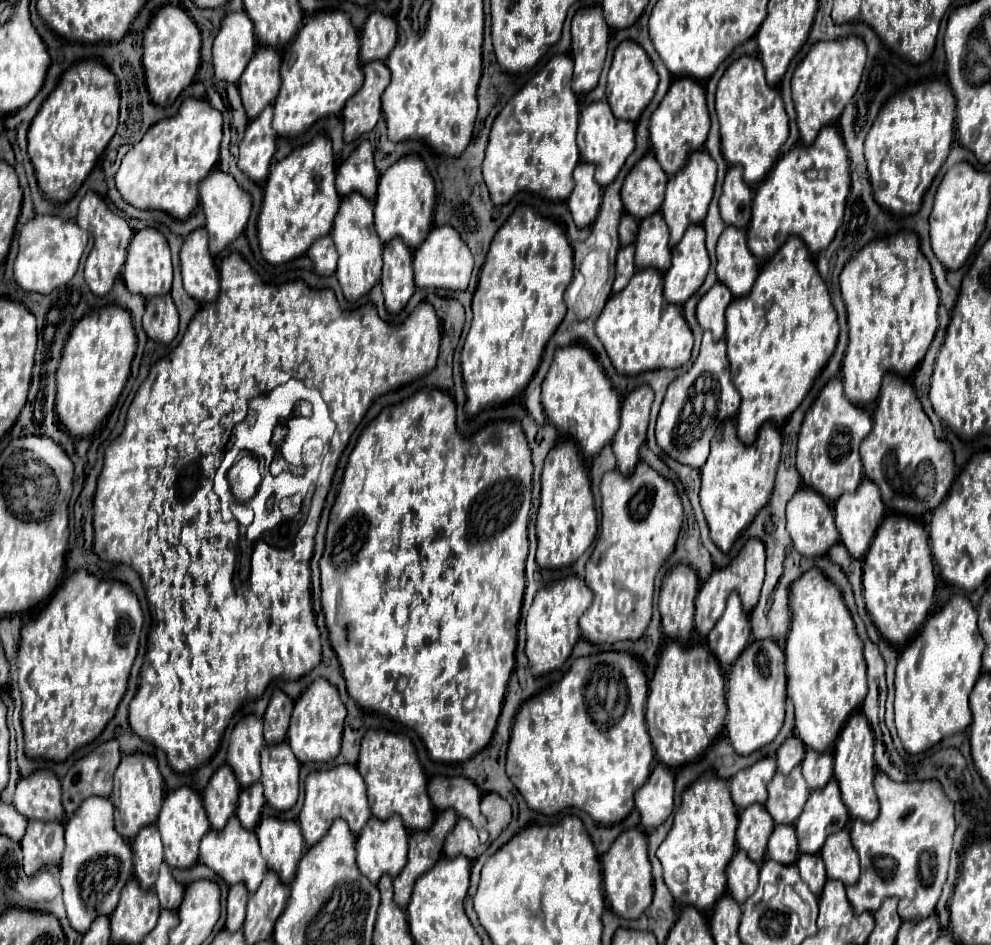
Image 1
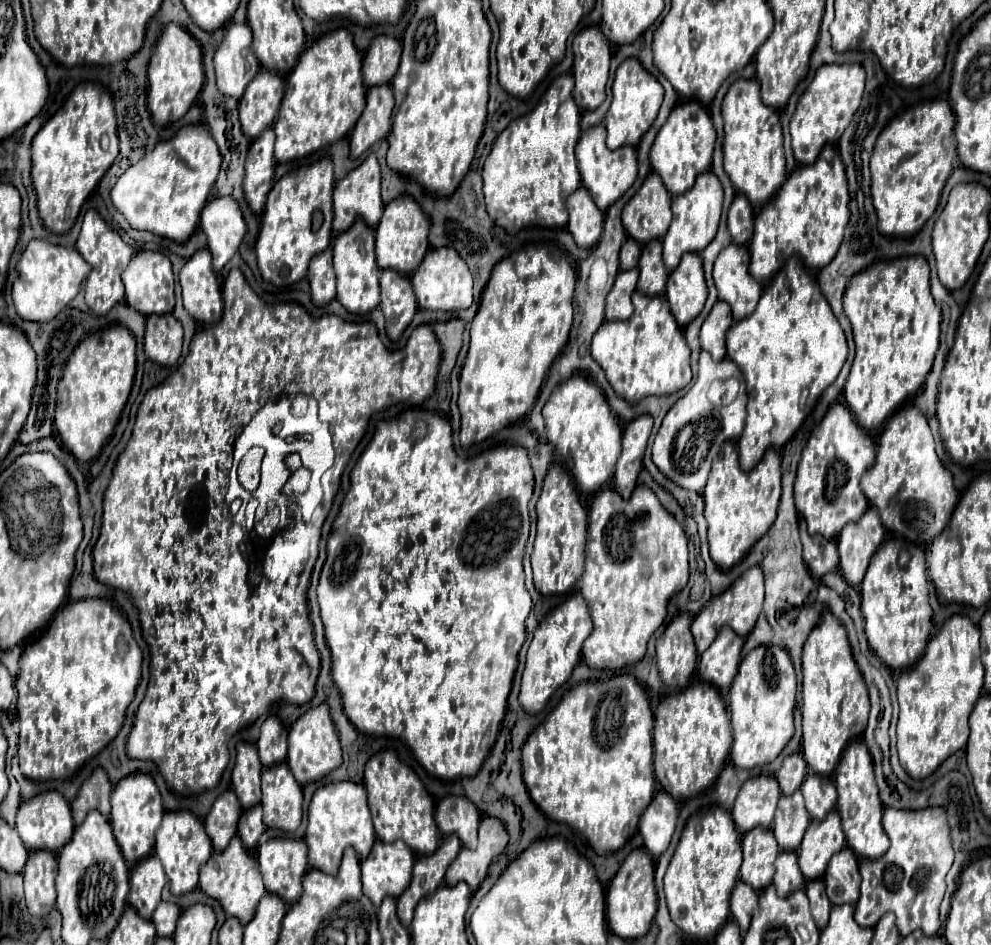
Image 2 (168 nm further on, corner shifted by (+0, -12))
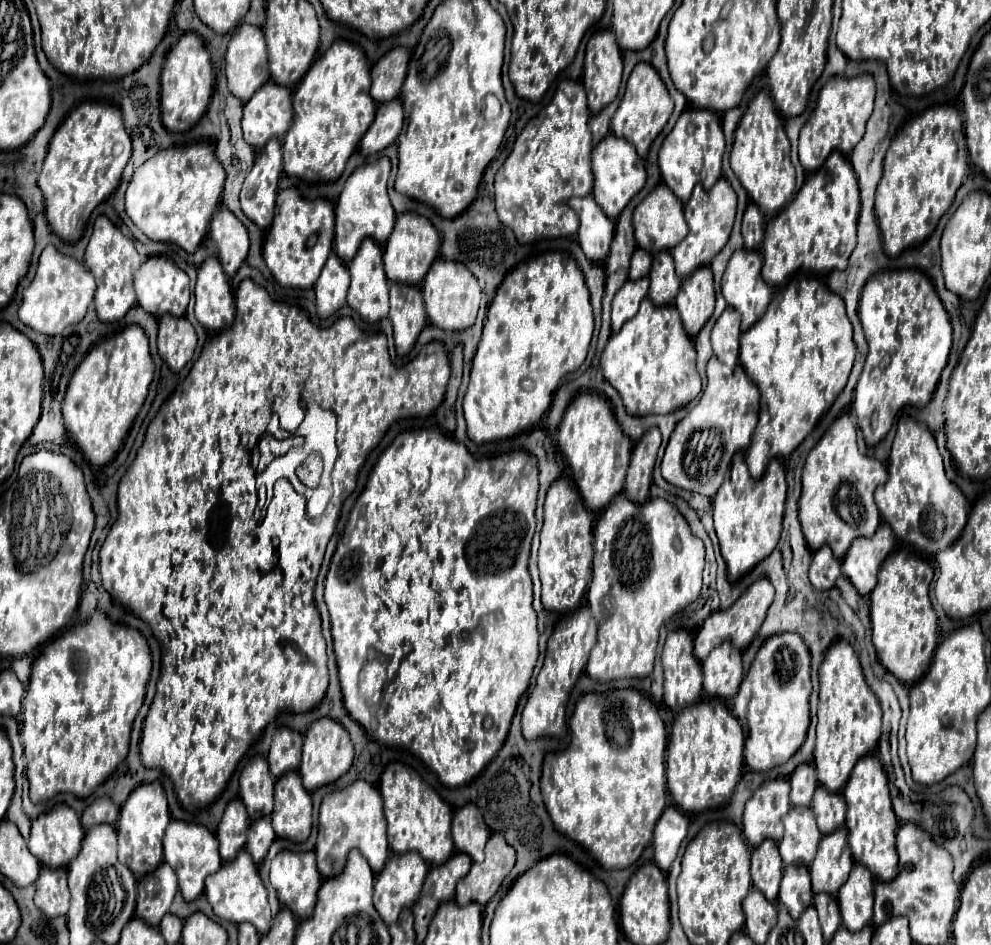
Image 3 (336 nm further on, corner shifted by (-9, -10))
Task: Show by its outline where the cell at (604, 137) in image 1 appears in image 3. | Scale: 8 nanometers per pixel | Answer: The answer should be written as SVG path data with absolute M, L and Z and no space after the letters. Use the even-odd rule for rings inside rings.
M609 133L607 137L603 137L595 145L591 165L593 165L593 177L595 177L593 197L595 197L595 201L599 203L599 207L605 211L605 215L609 219L617 219L619 213L623 211L623 207L645 185L645 163L637 155L635 147L631 147L631 143L627 143L625 139L619 139L613 133Z

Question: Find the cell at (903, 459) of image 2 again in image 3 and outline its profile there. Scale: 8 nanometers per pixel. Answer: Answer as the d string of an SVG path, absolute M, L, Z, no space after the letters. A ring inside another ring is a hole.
M903 415L897 423L895 441L889 455L889 479L875 489L875 503L883 521L895 535L919 551L931 555L959 539L969 513L969 503L961 489L947 479L943 457L929 427Z

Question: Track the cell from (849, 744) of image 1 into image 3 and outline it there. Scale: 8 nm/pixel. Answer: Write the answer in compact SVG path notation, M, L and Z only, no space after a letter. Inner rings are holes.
M867 755L859 759L859 763L853 767L851 777L843 789L843 797L847 803L845 829L849 831L849 847L851 847L853 859L865 865L875 879L891 881L897 875L897 861L899 861L897 849L895 849L895 831L899 827L899 821L891 807L887 775L883 773L875 757Z

